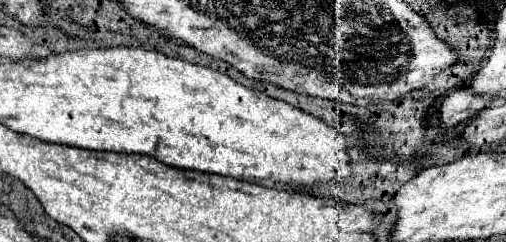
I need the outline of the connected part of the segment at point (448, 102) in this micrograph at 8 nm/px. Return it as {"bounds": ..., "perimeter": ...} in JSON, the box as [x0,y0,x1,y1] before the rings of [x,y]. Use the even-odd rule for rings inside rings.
{"bounds":[439,88,489,128],"perimeter":[[[463,88],[461,90],[455,90],[455,92],[449,92],[445,96],[445,100],[441,102],[441,108],[439,108],[441,128],[453,128],[461,120],[471,118],[487,102],[489,102],[489,98],[473,96],[473,94],[465,92]]]}

